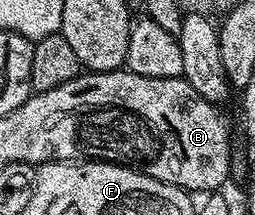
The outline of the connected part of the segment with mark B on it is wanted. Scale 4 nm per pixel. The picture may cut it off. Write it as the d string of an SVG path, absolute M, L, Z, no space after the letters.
M126 67L102 72L105 75L111 75L111 103L133 107L141 111L143 115L147 115L165 135L173 133L172 137L167 139L171 143L171 148L165 148L161 156L146 164L145 170L148 175L163 184L171 184L189 193L196 193L195 191L211 193L222 188L220 186L226 181L231 171L231 139L229 125L216 104L201 97L197 89L189 85L183 76L177 78L146 77L133 73Z

